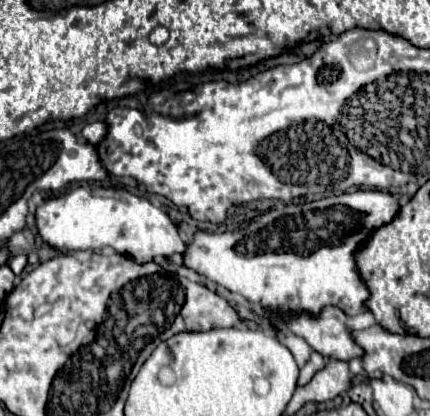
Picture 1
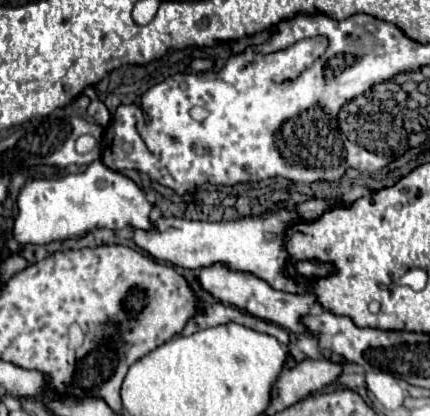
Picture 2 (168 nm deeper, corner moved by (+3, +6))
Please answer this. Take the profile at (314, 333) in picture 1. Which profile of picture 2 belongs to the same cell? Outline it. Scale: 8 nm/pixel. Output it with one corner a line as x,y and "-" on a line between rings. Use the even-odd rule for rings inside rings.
212,264
212,266
204,266
198,270
196,280
200,284
200,288
204,292
208,292
210,296
214,296
216,300
224,302
224,304
232,304
242,312
248,312
256,318
274,322
278,326
284,326
296,334
304,334
306,336
306,328
302,328
300,318
310,312
310,308
316,304
316,296
310,294
290,294
290,292
280,292
274,290
268,282
264,282
262,278
250,274
250,272
240,272
240,270
232,270
226,264

